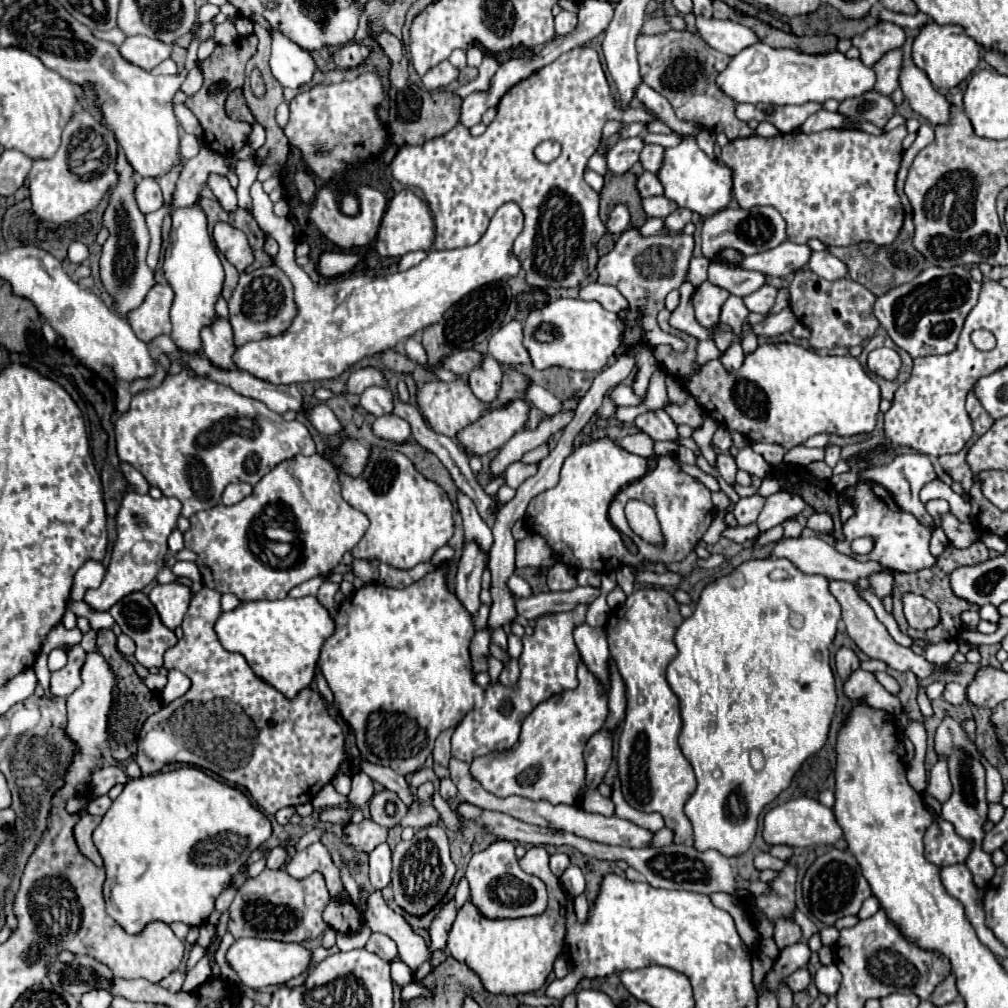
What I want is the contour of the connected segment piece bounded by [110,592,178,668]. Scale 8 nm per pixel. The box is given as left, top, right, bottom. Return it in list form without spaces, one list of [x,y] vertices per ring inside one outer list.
[[[132,592],[130,596],[126,596],[126,598],[122,598],[118,604],[114,604],[114,606],[110,608],[110,614],[112,614],[112,618],[116,620],[116,624],[122,628],[122,632],[134,640],[134,644],[136,644],[136,652],[134,652],[136,660],[138,660],[144,668],[152,668],[152,666],[160,668],[160,666],[162,666],[162,656],[164,656],[164,652],[166,652],[170,646],[174,646],[174,644],[178,642],[178,638],[174,636],[172,630],[168,630],[168,628],[160,622],[160,618],[158,618],[158,614],[156,614],[156,608],[150,604],[148,596],[146,596],[144,592]]]

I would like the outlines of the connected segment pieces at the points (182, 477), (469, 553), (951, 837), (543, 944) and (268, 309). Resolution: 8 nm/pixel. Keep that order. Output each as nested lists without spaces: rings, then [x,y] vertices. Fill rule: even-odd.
[[[182,368],[182,372],[176,376],[166,376],[160,386],[134,394],[130,410],[120,414],[114,430],[120,460],[132,464],[148,480],[148,484],[158,486],[164,496],[178,498],[186,518],[190,518],[194,512],[218,506],[224,488],[234,480],[254,486],[282,460],[288,460],[296,454],[312,456],[316,452],[312,436],[302,422],[286,422],[280,414],[266,408],[266,404],[240,396],[224,384],[194,378],[186,368]]]
[[[464,542],[456,576],[456,596],[472,616],[476,616],[480,608],[480,582],[484,568],[486,568],[486,556],[482,556],[482,552],[474,548],[474,544]]]
[[[936,818],[932,822],[932,826],[924,834],[924,844],[926,860],[936,864],[938,868],[964,862],[970,854],[970,842],[960,838],[954,826],[944,818]]]
[[[534,846],[520,858],[520,868],[526,874],[538,876],[548,888],[548,910],[536,918],[522,918],[522,920],[486,920],[474,908],[474,904],[466,902],[464,908],[458,912],[452,932],[448,936],[448,952],[458,960],[464,962],[470,970],[474,970],[484,988],[490,994],[528,994],[538,992],[546,978],[554,968],[554,960],[564,954],[564,934],[566,934],[566,902],[568,896],[560,888],[558,878],[548,868],[548,852],[542,846]]]
[[[278,266],[244,272],[240,274],[232,298],[228,300],[228,310],[230,310],[228,318],[234,330],[236,346],[242,346],[252,340],[276,336],[290,326],[290,320],[294,320],[294,288],[288,276]]]

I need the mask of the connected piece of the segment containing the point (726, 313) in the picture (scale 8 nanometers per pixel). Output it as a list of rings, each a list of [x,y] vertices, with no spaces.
[[[730,296],[722,308],[722,314],[720,314],[722,324],[728,324],[738,334],[746,322],[746,318],[748,318],[748,308],[744,306],[742,298]]]

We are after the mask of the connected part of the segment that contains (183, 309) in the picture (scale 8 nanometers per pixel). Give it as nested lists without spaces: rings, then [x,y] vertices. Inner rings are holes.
[[[196,204],[188,208],[176,208],[172,214],[170,246],[164,256],[164,276],[174,290],[174,304],[170,310],[172,340],[178,348],[186,348],[186,352],[200,352],[200,330],[216,316],[214,304],[222,292],[224,268],[210,240],[206,214]]]

